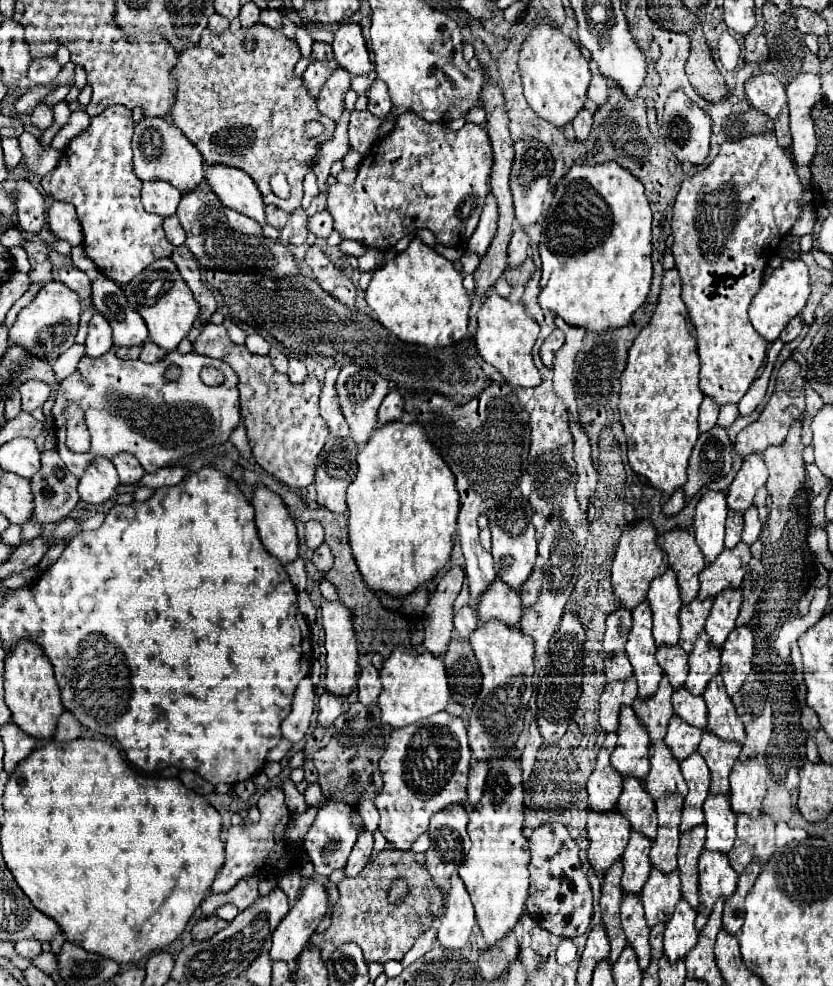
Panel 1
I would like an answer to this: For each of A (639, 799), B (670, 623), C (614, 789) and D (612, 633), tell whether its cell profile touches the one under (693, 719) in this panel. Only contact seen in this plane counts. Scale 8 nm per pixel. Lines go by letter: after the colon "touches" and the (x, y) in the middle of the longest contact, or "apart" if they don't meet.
A: apart
B: apart
C: apart
D: apart

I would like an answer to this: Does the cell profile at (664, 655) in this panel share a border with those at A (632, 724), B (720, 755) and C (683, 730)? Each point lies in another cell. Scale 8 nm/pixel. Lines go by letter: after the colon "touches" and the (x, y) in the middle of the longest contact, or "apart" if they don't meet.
A: apart
B: apart
C: apart

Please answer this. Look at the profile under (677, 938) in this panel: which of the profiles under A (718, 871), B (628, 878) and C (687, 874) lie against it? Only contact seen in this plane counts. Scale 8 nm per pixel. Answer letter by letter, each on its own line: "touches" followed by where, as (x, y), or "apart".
A: touches (694, 922)
B: apart
C: touches (688, 904)

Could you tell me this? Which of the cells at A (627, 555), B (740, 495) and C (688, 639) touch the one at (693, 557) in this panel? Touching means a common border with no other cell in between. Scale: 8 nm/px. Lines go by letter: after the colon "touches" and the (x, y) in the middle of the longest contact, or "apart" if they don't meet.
A: touches (662, 551)
B: apart
C: touches (689, 601)

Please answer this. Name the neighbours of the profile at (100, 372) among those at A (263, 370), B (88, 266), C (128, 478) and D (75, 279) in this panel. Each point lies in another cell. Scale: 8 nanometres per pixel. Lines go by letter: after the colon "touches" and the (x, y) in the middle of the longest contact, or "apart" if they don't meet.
A: touches (221, 360)
B: apart
C: touches (135, 458)
D: apart

